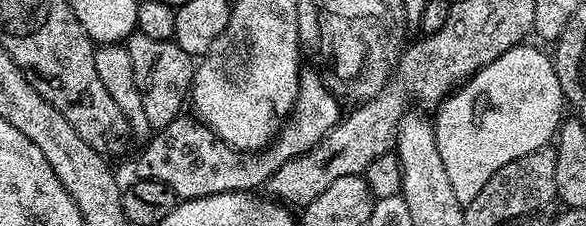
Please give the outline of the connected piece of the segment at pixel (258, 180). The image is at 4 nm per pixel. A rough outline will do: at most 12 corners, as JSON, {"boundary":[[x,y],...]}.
{"boundary":[[314,71],[269,147],[243,153],[197,118],[149,136],[138,179],[179,200],[253,192],[344,111]]}

